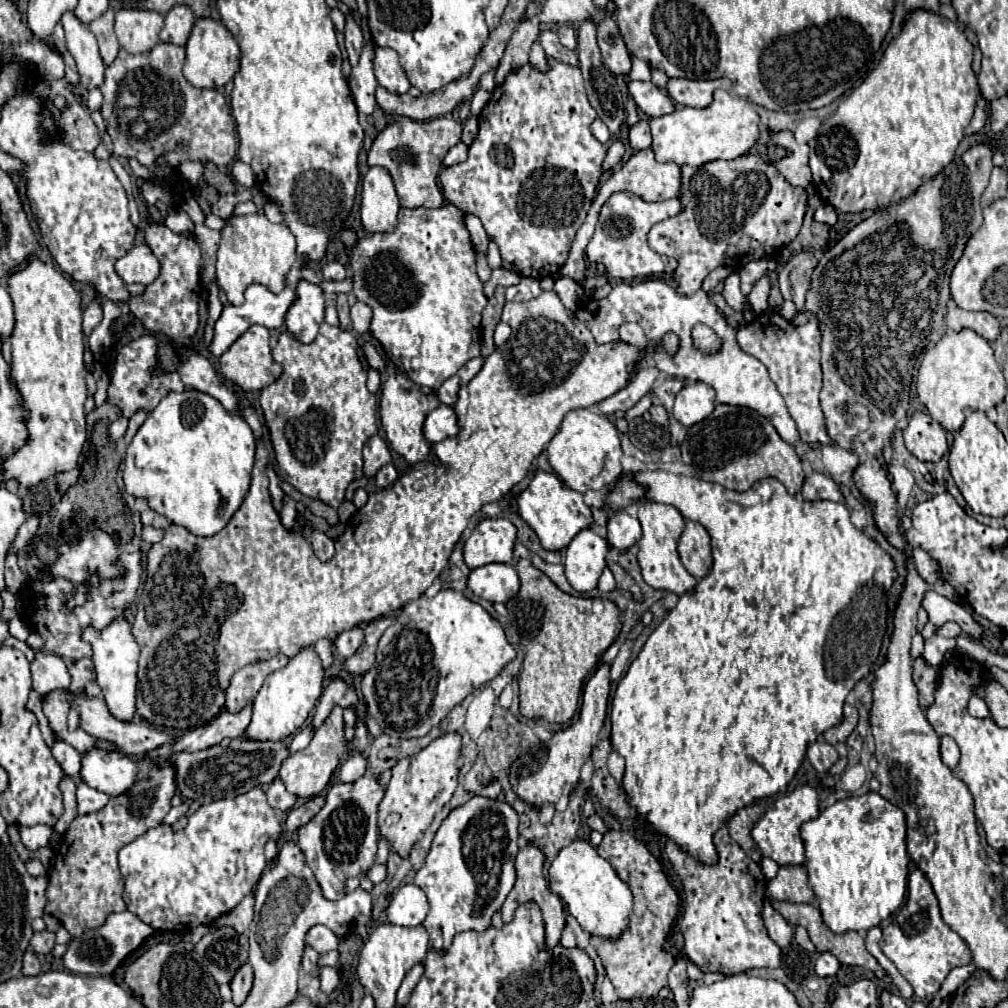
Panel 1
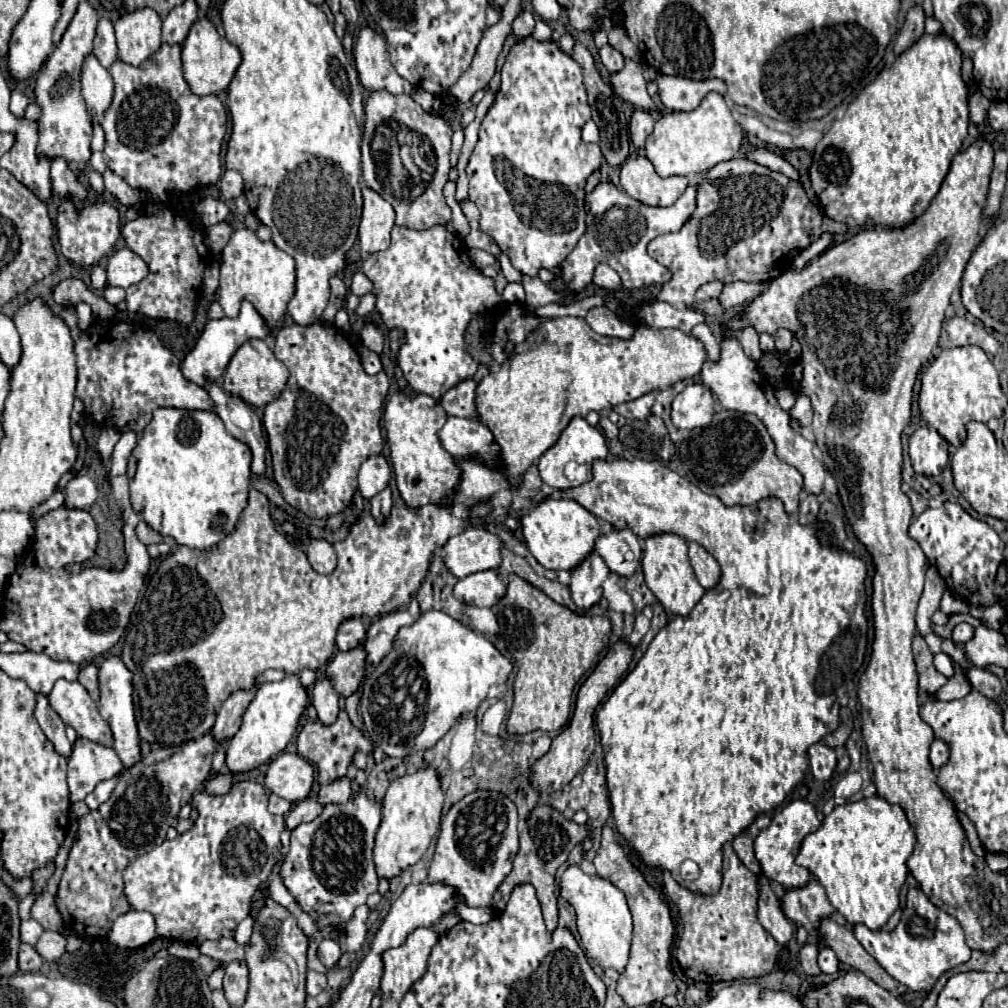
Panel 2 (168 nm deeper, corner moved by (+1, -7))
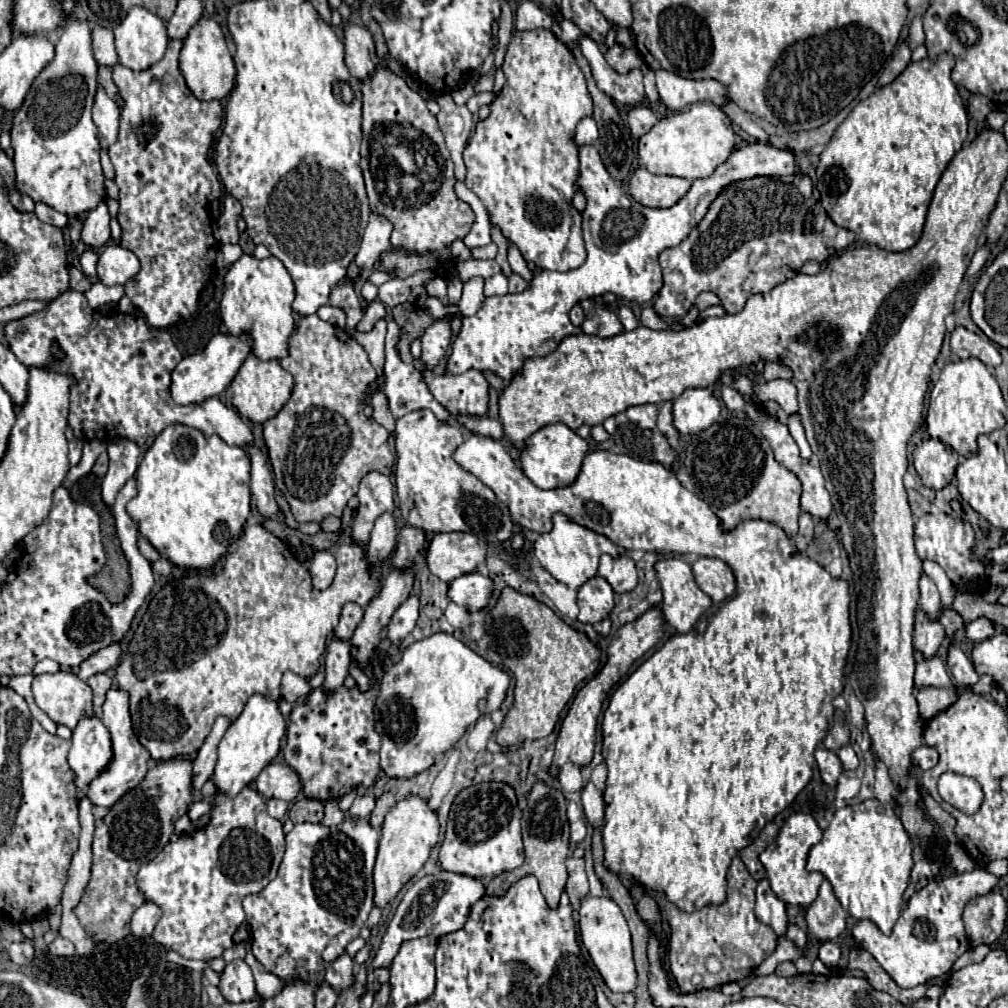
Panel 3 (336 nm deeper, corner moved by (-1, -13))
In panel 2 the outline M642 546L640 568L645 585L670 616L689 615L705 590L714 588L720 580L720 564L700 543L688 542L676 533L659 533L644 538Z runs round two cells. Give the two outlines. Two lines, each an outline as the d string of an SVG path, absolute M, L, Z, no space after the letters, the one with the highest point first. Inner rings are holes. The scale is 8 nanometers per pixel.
M676 533L652 534L642 541L643 553L640 568L645 585L670 616L689 615L705 592L690 565L687 553L688 543L684 537Z
M689 541L687 553L698 583L702 585L704 590L714 588L721 575L718 561L702 547L702 544L695 541Z

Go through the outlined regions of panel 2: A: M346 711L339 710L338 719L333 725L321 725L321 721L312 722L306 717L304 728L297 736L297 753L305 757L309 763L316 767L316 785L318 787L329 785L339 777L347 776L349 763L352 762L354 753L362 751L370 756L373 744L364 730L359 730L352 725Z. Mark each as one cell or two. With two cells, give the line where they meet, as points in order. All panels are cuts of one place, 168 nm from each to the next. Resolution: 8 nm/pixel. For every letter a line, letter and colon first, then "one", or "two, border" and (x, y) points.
A: one

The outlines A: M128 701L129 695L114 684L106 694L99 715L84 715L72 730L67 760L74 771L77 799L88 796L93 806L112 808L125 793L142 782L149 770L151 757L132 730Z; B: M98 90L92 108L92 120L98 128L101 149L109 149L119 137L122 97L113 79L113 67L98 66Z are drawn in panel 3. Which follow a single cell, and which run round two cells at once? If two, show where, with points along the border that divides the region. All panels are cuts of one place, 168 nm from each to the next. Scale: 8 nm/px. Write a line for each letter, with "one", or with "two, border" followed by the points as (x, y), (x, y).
A: two, border (99, 714), (101, 722), (109, 732), (112, 754), (105, 766), (89, 782), (87, 795)
B: two, border (98, 86), (109, 96), (120, 107)

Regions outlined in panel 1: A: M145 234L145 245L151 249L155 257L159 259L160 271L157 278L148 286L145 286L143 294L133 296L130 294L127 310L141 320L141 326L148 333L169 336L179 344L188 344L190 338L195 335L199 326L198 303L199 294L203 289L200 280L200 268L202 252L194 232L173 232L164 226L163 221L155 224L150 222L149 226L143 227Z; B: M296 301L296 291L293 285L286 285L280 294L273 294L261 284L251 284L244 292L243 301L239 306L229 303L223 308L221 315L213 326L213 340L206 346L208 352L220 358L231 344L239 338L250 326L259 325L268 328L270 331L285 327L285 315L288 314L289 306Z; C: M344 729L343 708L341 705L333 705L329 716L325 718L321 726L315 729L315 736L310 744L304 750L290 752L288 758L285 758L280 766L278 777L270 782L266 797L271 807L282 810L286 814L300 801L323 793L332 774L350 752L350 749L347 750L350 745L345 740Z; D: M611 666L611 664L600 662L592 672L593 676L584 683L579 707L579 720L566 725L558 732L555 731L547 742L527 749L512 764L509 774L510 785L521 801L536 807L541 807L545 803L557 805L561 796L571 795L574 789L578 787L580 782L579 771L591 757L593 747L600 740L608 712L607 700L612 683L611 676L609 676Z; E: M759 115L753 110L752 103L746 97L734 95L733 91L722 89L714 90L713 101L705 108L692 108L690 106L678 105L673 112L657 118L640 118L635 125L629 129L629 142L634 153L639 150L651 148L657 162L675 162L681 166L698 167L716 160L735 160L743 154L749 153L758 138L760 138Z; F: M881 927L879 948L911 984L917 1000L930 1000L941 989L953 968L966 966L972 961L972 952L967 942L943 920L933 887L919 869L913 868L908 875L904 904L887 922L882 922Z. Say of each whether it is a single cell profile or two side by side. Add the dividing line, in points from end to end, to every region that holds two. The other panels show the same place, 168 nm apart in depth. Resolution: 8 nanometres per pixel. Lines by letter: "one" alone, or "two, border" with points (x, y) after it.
A: one
B: one
C: two, border (278, 777), (284, 787), (295, 795), (299, 801)
D: one
E: two, border (648, 120), (651, 135), (650, 147)
F: one

